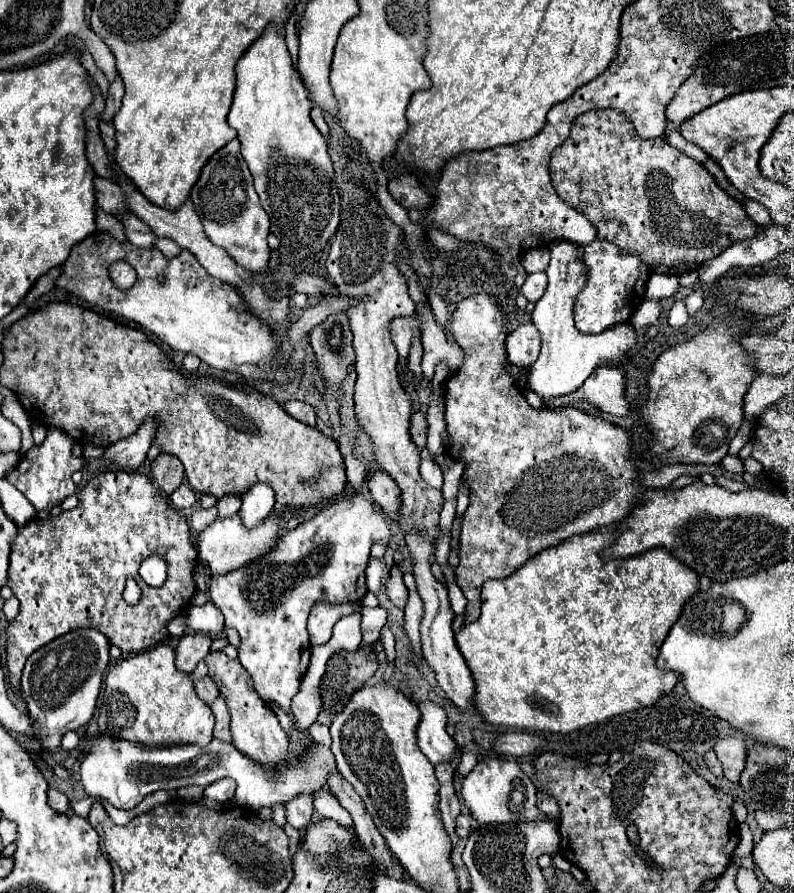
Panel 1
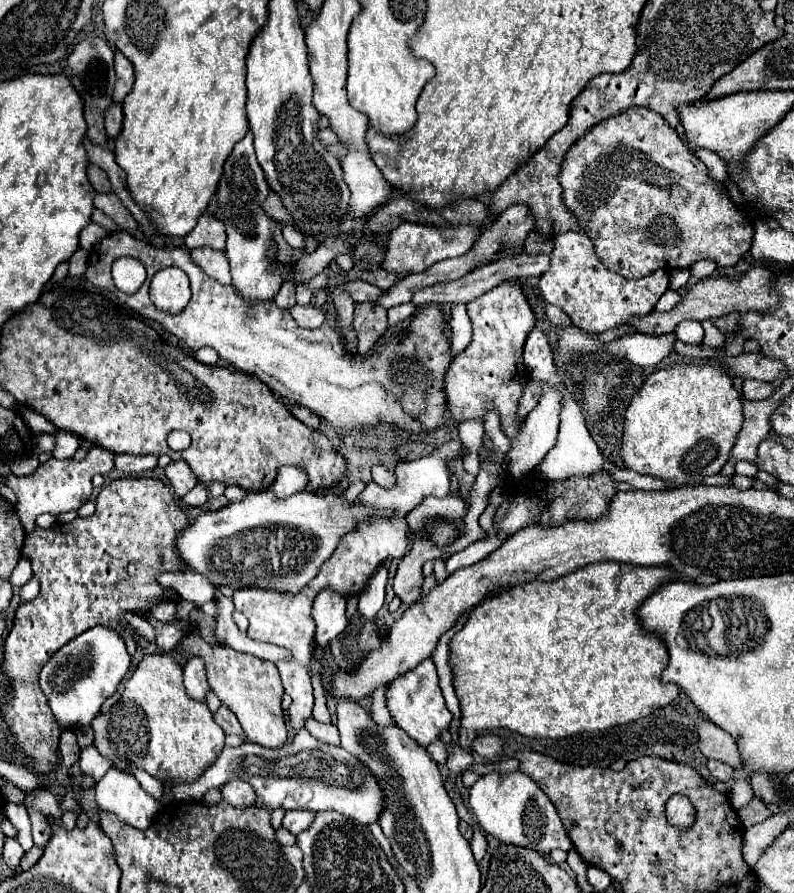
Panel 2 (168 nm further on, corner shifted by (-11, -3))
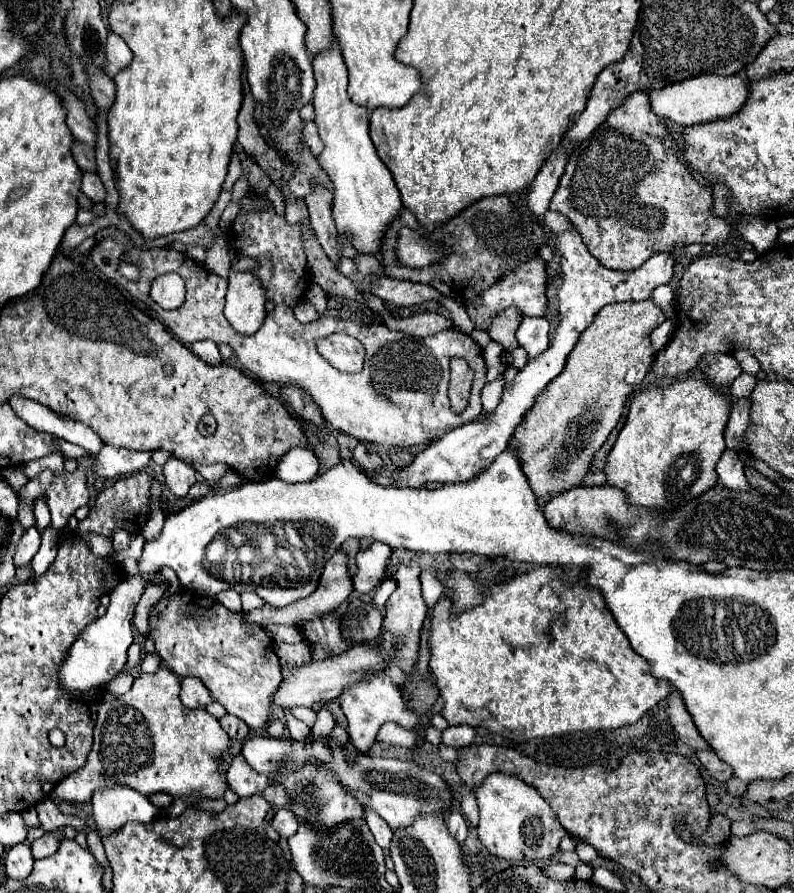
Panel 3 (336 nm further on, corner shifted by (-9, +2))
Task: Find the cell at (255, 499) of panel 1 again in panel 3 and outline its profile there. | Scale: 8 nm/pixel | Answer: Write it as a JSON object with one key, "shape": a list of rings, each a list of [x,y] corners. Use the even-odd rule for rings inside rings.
{"shape":[[[293,447],[291,451],[287,451],[279,465],[275,475],[281,481],[291,481],[291,483],[305,483],[315,479],[319,471],[319,459],[313,453],[313,449],[307,447]]]}

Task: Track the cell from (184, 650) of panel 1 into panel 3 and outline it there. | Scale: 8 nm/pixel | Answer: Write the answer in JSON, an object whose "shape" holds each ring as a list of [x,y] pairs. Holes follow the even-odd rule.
{"shape":[[[187,677],[181,681],[181,701],[187,709],[205,709],[213,699],[197,677]]]}

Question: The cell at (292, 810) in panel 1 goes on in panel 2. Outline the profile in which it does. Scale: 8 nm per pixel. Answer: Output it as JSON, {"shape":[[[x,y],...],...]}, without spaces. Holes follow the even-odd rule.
{"shape":[[[289,810],[283,818],[283,828],[287,828],[291,834],[299,834],[305,828],[311,826],[311,822],[315,820],[315,812],[309,810]]]}

